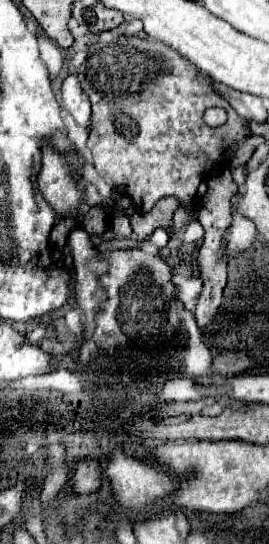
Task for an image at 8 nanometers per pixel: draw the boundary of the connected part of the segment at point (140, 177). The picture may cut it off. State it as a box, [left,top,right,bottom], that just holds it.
[79,38,249,242]

